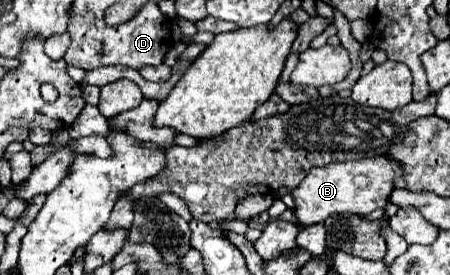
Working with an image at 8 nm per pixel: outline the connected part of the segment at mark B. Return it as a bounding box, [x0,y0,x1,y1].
[293,155,403,227]

